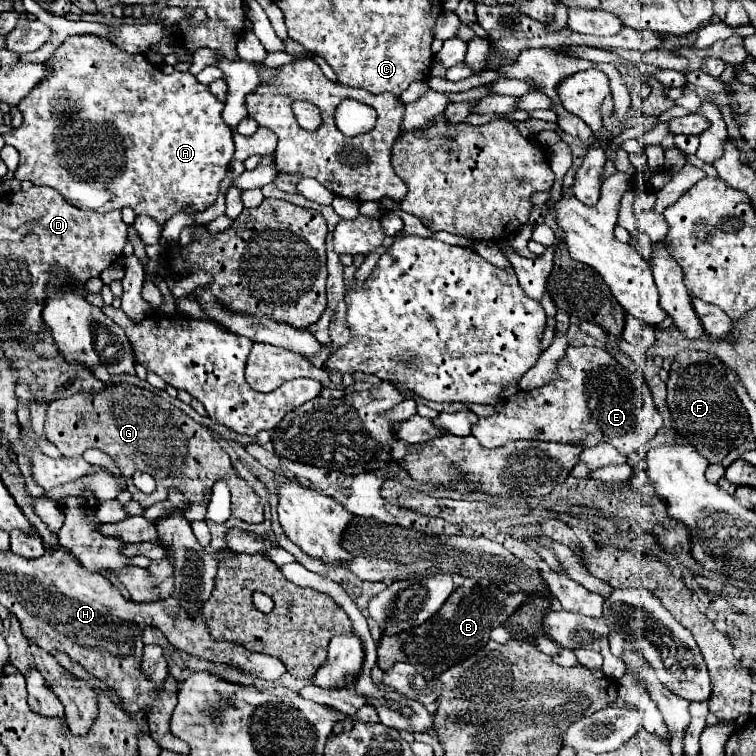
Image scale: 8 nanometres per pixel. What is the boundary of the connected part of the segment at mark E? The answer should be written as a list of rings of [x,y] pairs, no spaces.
[[[569,347],[565,359],[559,361],[559,375],[555,381],[539,389],[521,391],[497,413],[479,417],[471,433],[489,449],[519,439],[557,443],[585,441],[585,447],[607,441],[619,449],[621,455],[629,455],[643,447],[661,425],[663,419],[653,403],[651,389],[641,377],[633,375],[601,347]]]

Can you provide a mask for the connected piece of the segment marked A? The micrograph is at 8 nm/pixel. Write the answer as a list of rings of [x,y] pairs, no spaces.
[[[73,35],[67,37],[65,43],[49,57],[49,63],[53,65],[53,73],[51,77],[47,77],[45,81],[41,81],[41,85],[37,85],[37,89],[33,89],[33,93],[29,93],[29,97],[21,99],[21,103],[17,105],[23,113],[23,125],[19,129],[13,129],[11,133],[3,135],[7,145],[13,145],[19,151],[19,167],[15,177],[19,181],[29,179],[33,185],[47,185],[57,189],[71,205],[81,207],[81,209],[93,209],[99,213],[105,213],[109,209],[121,209],[121,207],[133,207],[133,211],[137,215],[151,215],[153,219],[157,219],[159,223],[165,223],[167,219],[171,219],[175,213],[179,213],[183,207],[193,207],[195,211],[203,211],[209,205],[215,203],[217,193],[219,193],[219,183],[225,177],[227,171],[227,163],[233,159],[233,139],[231,139],[231,129],[223,123],[221,119],[221,111],[225,107],[225,103],[215,97],[209,87],[197,83],[197,79],[191,73],[163,73],[161,67],[153,65],[147,61],[145,55],[137,53],[137,55],[129,55],[119,51],[115,45],[111,45],[109,41],[95,37],[95,35]]]

